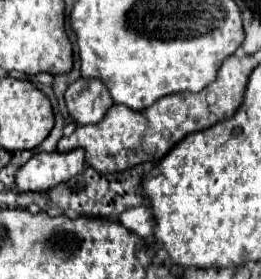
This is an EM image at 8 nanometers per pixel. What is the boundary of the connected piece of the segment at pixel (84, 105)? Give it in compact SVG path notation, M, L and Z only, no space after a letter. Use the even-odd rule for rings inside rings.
M82 77L66 89L64 103L68 113L78 125L100 123L104 113L112 105L110 93L106 93L106 87L100 81L84 81ZM102 105L104 105L104 113L102 113Z

